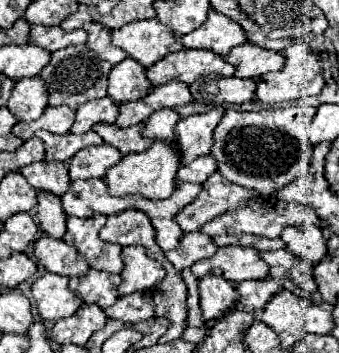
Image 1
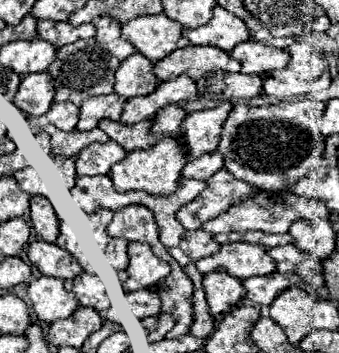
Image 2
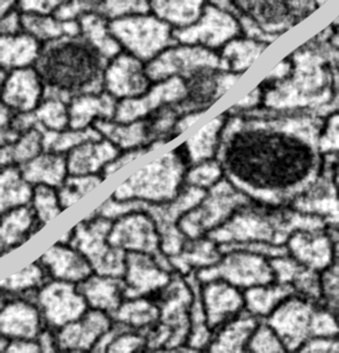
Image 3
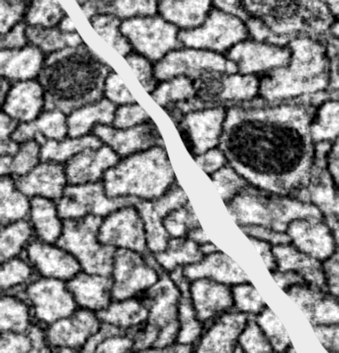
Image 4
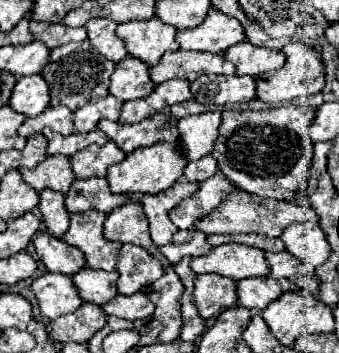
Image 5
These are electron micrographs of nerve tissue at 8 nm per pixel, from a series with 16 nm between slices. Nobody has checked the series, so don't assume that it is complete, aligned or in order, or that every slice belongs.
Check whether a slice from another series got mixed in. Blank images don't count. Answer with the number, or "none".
none

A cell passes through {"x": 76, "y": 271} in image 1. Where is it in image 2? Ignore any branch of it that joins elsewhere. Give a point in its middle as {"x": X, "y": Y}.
{"x": 47, "y": 257}

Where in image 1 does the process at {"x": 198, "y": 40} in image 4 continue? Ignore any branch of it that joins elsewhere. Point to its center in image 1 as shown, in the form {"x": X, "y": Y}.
{"x": 220, "y": 33}

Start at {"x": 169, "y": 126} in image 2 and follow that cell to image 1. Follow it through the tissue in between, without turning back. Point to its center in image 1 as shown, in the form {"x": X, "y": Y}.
{"x": 160, "y": 125}

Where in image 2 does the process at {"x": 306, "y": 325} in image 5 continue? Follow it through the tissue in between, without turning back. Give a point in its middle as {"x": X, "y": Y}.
{"x": 298, "y": 313}

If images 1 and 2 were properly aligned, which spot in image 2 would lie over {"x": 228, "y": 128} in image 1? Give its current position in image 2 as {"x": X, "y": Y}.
{"x": 237, "y": 123}

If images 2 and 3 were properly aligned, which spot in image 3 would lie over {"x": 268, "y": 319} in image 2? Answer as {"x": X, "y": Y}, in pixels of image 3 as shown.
{"x": 266, "y": 329}

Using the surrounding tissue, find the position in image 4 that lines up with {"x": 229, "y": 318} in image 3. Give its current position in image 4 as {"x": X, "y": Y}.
{"x": 220, "y": 314}

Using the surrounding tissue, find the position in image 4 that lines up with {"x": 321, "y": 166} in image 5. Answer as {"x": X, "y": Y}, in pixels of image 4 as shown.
{"x": 322, "y": 165}

